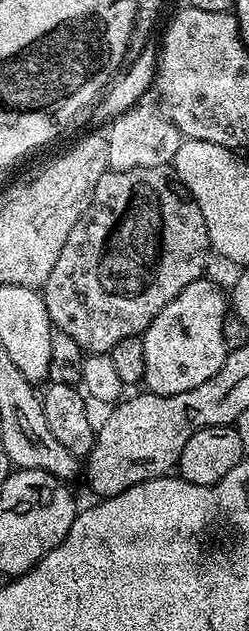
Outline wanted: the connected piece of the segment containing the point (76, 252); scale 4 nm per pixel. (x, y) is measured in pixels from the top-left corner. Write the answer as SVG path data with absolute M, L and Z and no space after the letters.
M161 165L155 169L140 167L139 169L129 169L123 173L108 171L104 175L100 175L100 183L96 183L96 191L92 191L92 199L82 213L82 218L72 227L72 231L64 243L64 251L60 251L60 259L56 259L56 267L52 267L52 275L48 275L41 295L53 328L59 334L61 334L60 332L67 333L76 344L86 348L87 354L109 354L110 349L116 347L116 343L129 337L145 334L145 329L149 330L153 326L160 311L164 311L166 305L173 303L176 295L180 295L180 291L184 291L184 287L188 287L188 283L199 280L205 274L202 272L206 269L206 260L209 257L212 257L212 250L208 227L205 226L200 207L197 206L193 196L182 185L182 182L175 177L173 168Z

